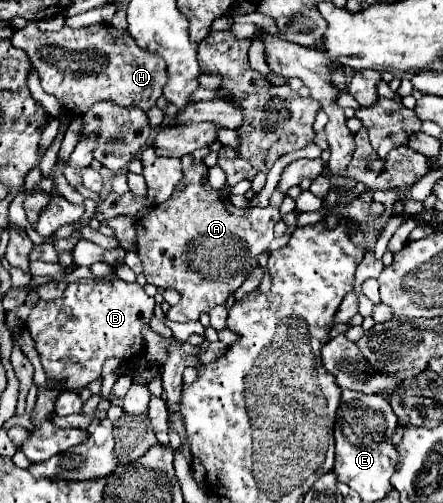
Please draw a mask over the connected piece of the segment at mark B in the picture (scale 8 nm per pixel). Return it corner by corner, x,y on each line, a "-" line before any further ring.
116,274
112,280
78,280
68,284
64,294
56,300
38,300
32,306
30,316
26,318
24,326
30,330
30,336
34,340
34,348
42,360
44,372
48,380
62,382
68,390
82,390
92,380
100,378
102,366
108,358
118,360
134,360
142,354
146,348
144,340
144,326
150,326
150,320
154,318
154,300
148,298
144,288
138,282
124,282

